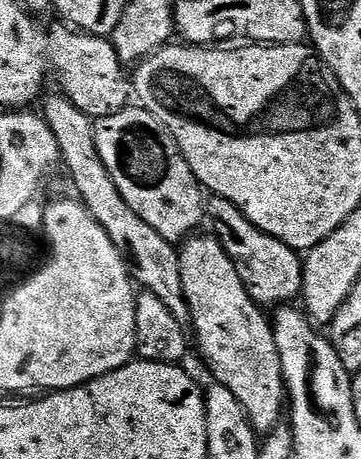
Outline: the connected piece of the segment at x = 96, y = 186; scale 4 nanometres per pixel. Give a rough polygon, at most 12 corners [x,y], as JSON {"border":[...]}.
{"border":[[65,96],[40,110],[83,206],[131,279],[184,328],[179,251],[120,196],[95,119]]}

